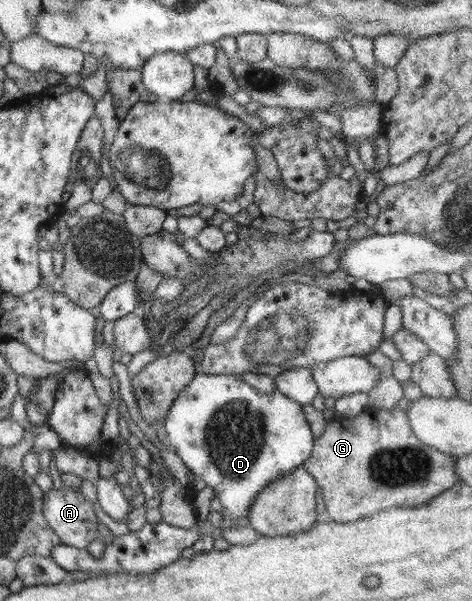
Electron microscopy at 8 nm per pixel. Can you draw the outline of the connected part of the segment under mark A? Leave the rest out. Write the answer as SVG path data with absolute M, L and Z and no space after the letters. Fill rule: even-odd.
M53 488L48 493L43 493L42 512L48 526L56 532L61 543L78 549L86 549L91 541L96 539L96 531L100 523L94 513L93 503L86 500L78 490L70 488Z

